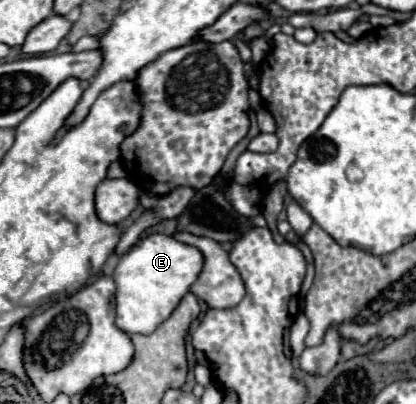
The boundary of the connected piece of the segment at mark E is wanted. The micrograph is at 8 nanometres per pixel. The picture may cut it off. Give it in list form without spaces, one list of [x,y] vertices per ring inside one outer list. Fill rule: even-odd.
[[[164,234],[146,236],[120,256],[120,262],[112,274],[116,284],[114,324],[130,336],[152,334],[190,290],[198,278],[198,270],[202,270],[202,254],[198,254],[194,246],[186,246]]]

